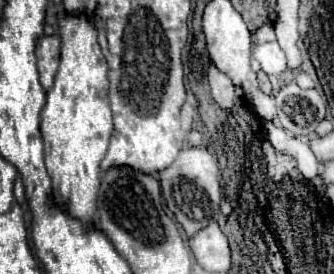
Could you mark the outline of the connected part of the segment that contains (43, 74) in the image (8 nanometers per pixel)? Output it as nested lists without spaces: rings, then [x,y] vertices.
[[[40,36],[36,40],[36,58],[38,58],[40,84],[44,86],[44,90],[50,90],[54,82],[54,74],[58,70],[58,62],[60,62],[58,36]]]

